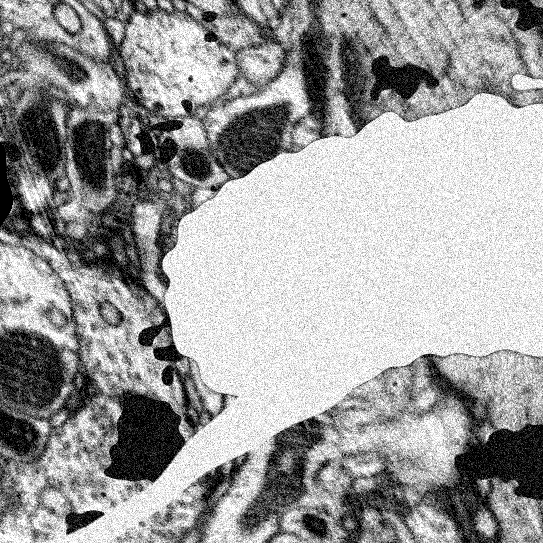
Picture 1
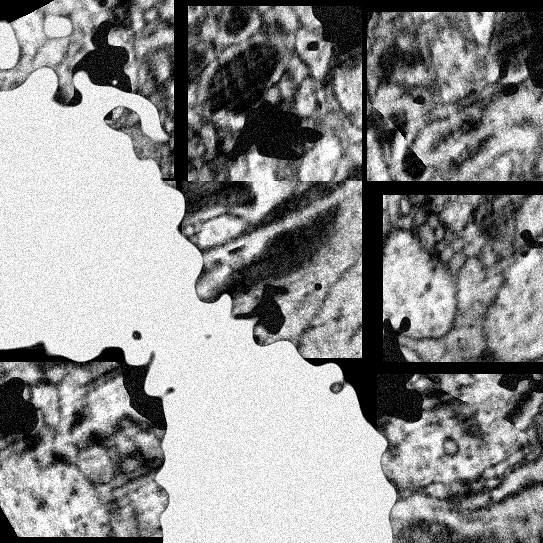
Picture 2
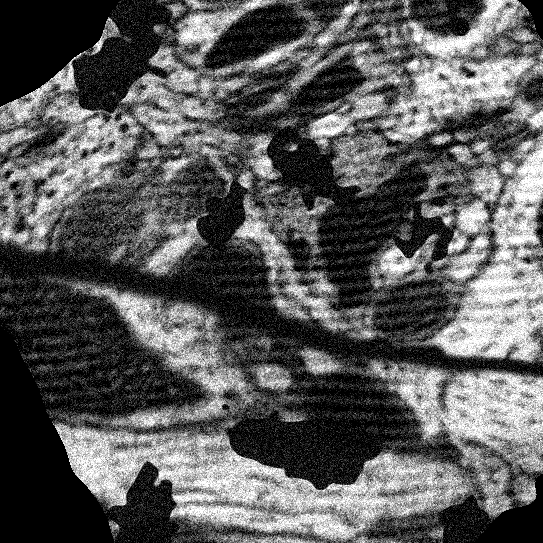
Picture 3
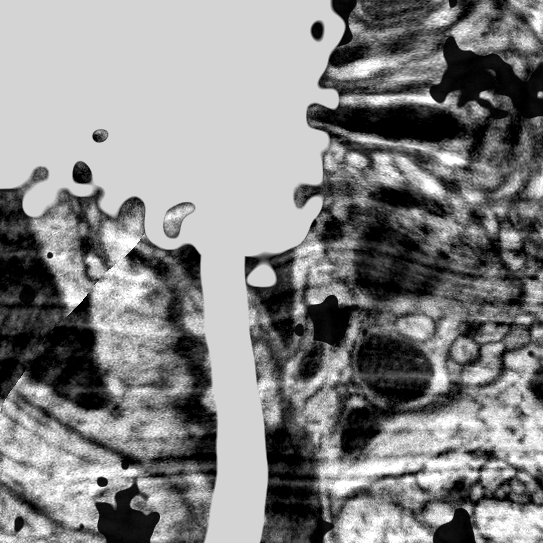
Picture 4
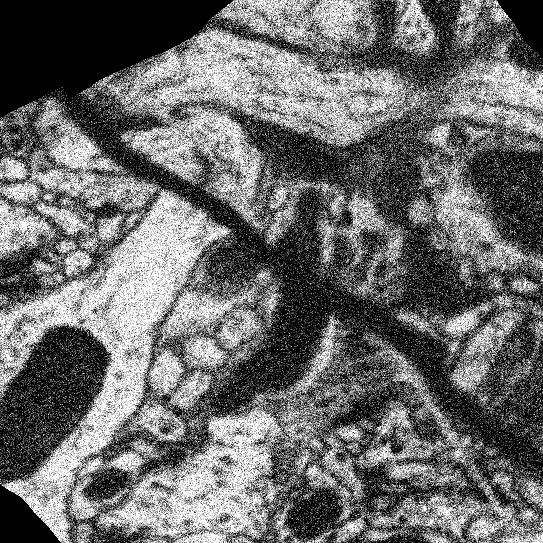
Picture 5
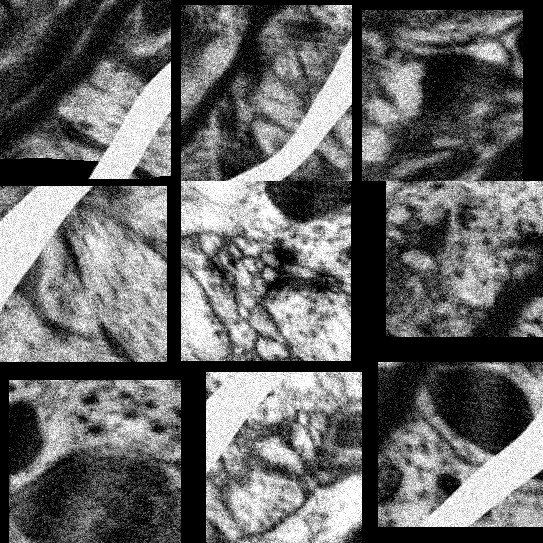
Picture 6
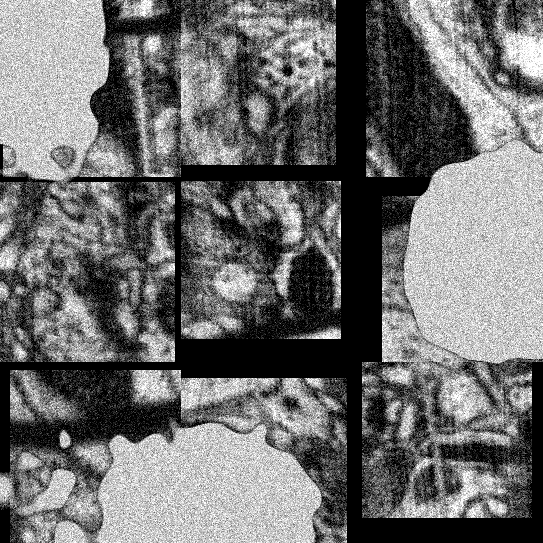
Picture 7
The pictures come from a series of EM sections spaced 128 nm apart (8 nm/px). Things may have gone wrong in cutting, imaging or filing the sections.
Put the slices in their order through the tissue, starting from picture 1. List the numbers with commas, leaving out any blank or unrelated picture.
1, 2, 7, 4, 3, 5, 6

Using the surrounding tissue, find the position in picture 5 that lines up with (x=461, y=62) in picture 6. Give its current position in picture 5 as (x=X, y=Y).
(x=473, y=295)

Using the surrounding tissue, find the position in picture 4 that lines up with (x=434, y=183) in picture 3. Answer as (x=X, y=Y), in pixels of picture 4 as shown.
(x=488, y=291)

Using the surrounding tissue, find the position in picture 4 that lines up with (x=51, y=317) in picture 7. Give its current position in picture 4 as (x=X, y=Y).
(x=493, y=124)

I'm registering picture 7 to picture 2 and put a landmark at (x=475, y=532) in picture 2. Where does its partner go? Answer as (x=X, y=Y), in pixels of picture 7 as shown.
(x=494, y=410)

